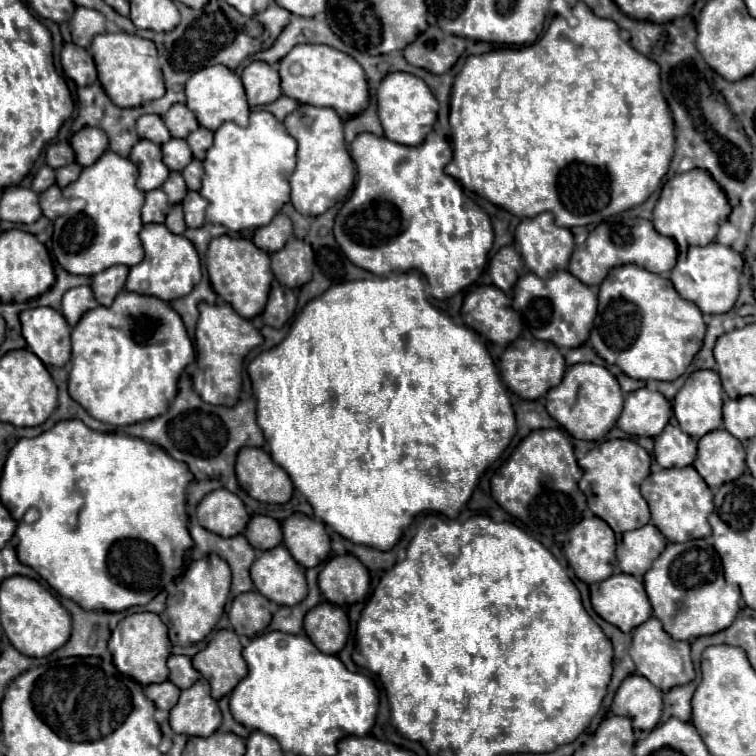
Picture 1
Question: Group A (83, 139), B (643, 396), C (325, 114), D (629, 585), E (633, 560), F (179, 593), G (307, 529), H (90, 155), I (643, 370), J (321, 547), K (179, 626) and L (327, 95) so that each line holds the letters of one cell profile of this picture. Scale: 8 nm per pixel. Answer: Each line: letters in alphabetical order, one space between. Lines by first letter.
A H
B
C
D
E
F K
G J
I
L

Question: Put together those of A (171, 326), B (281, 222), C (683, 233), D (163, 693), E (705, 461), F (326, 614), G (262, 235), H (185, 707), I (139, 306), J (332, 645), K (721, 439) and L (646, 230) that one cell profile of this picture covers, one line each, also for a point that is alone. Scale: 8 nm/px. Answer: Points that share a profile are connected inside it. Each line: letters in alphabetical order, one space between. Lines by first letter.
A I
B G
C
D
E K
F J
H
L

